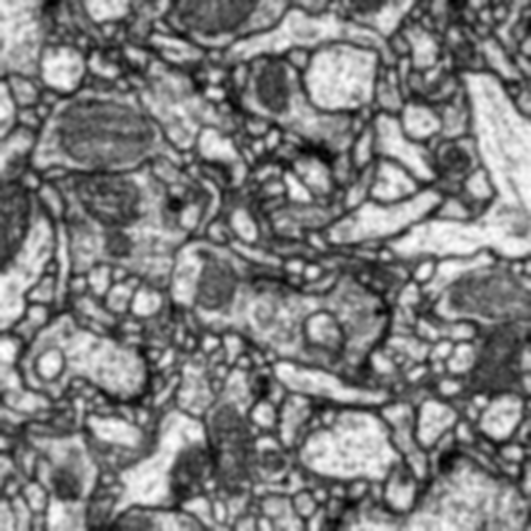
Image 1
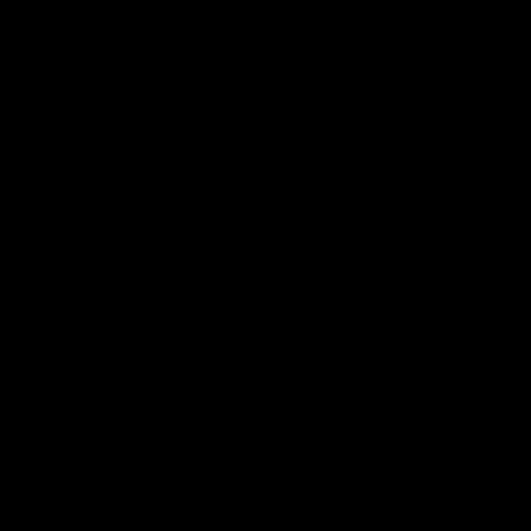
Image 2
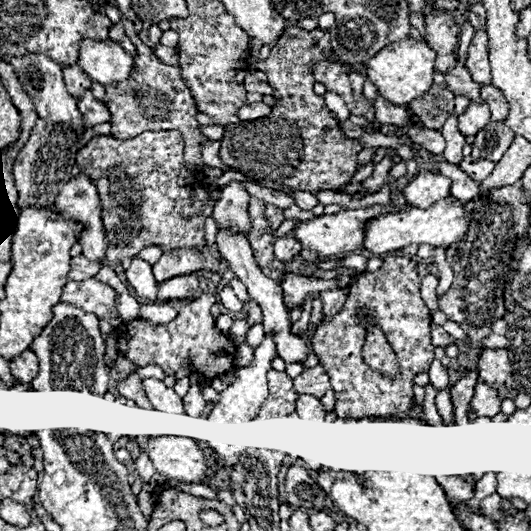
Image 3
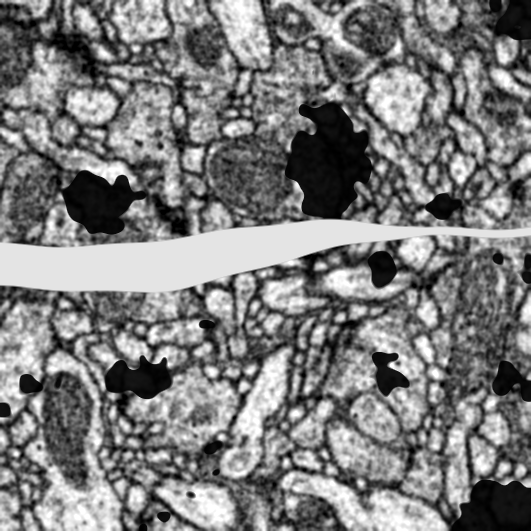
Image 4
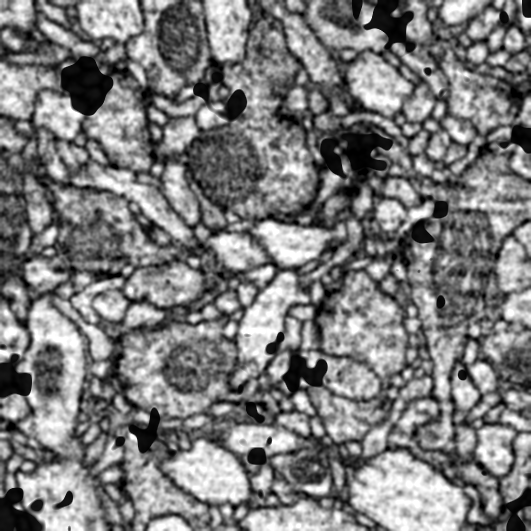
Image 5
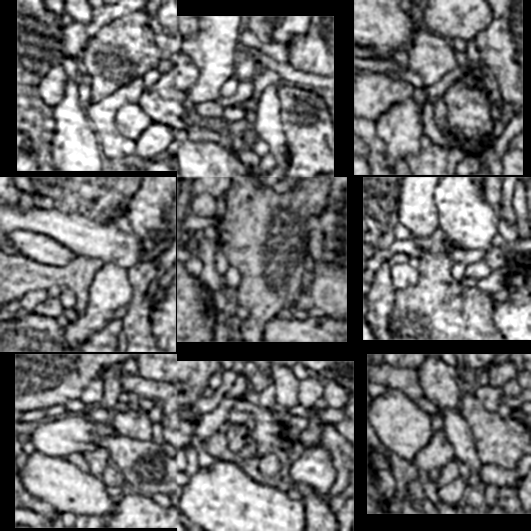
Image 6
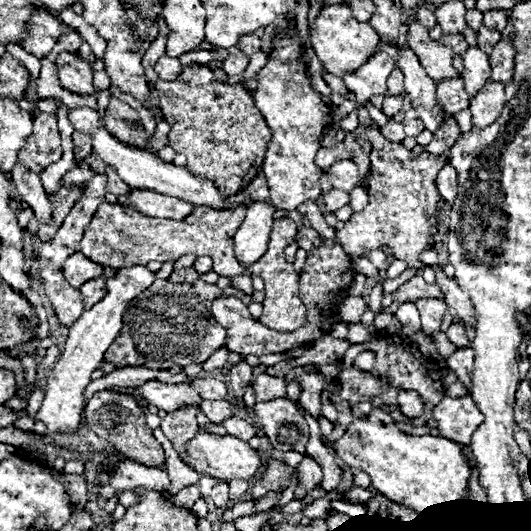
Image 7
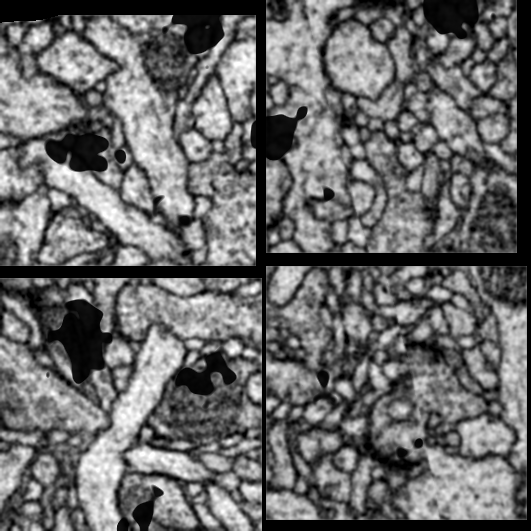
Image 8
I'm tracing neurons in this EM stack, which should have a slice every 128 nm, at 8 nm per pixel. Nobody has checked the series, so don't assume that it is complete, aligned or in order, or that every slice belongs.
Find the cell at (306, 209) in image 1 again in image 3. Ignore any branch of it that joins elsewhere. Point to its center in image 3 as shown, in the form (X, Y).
(378, 180)

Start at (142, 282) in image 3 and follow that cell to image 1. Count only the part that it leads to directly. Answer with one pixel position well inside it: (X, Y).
(99, 279)

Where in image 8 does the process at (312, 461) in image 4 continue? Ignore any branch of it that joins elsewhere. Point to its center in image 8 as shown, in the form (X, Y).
(312, 445)

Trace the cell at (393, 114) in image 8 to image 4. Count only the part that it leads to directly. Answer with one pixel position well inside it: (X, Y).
(442, 101)

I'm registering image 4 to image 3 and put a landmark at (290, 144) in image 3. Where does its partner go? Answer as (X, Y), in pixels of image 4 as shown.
(276, 169)

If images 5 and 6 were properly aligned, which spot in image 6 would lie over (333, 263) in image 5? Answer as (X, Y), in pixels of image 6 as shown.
(155, 260)

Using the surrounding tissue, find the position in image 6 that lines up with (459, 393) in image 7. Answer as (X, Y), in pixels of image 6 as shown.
(314, 455)

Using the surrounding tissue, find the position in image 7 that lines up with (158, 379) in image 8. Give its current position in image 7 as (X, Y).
(124, 300)

